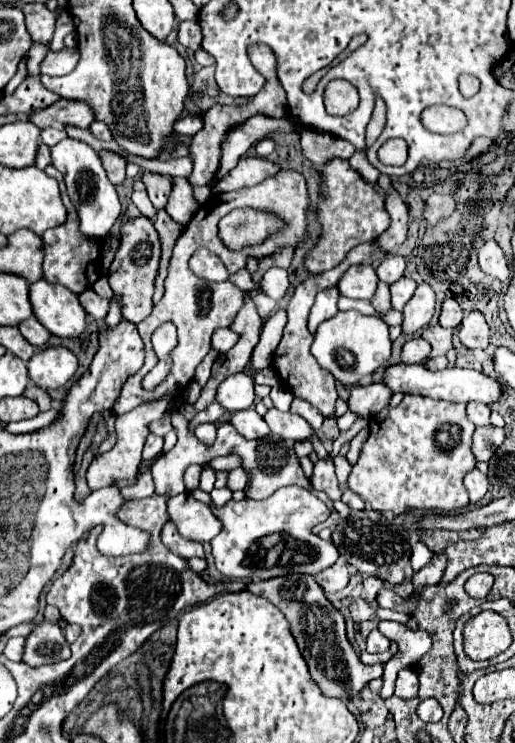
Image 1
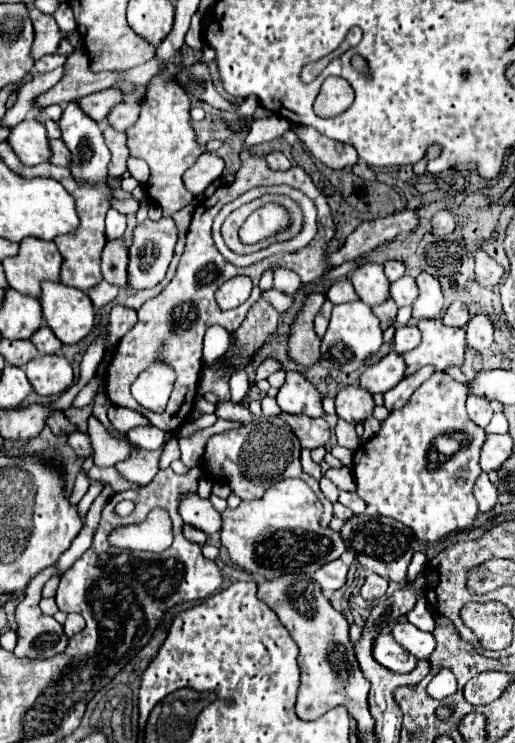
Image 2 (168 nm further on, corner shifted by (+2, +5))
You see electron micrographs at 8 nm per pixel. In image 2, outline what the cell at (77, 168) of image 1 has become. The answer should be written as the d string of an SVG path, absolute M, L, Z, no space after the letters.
M68 102L68 106L64 108L62 112L62 118L60 118L60 130L62 130L62 140L66 142L68 150L72 152L72 162L70 162L70 172L74 174L74 178L78 182L106 182L108 180L108 162L110 162L110 150L104 142L104 134L100 130L100 126L88 118L78 102Z

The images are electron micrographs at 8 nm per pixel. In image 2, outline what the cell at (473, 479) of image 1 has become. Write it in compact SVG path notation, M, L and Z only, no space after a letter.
M480 474L480 478L476 480L476 486L474 486L474 496L480 504L480 512L490 512L496 502L498 502L498 492L494 488L494 484L488 480L488 474Z

